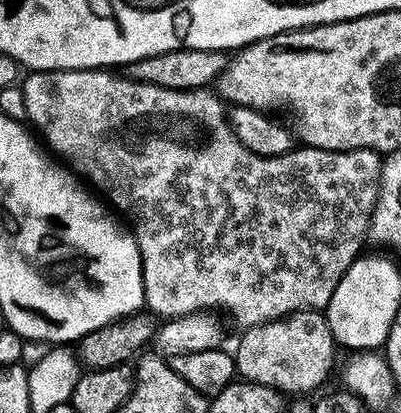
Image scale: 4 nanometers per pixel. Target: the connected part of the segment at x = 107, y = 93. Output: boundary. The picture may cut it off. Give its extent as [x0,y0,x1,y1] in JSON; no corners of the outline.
[21,68,383,330]

